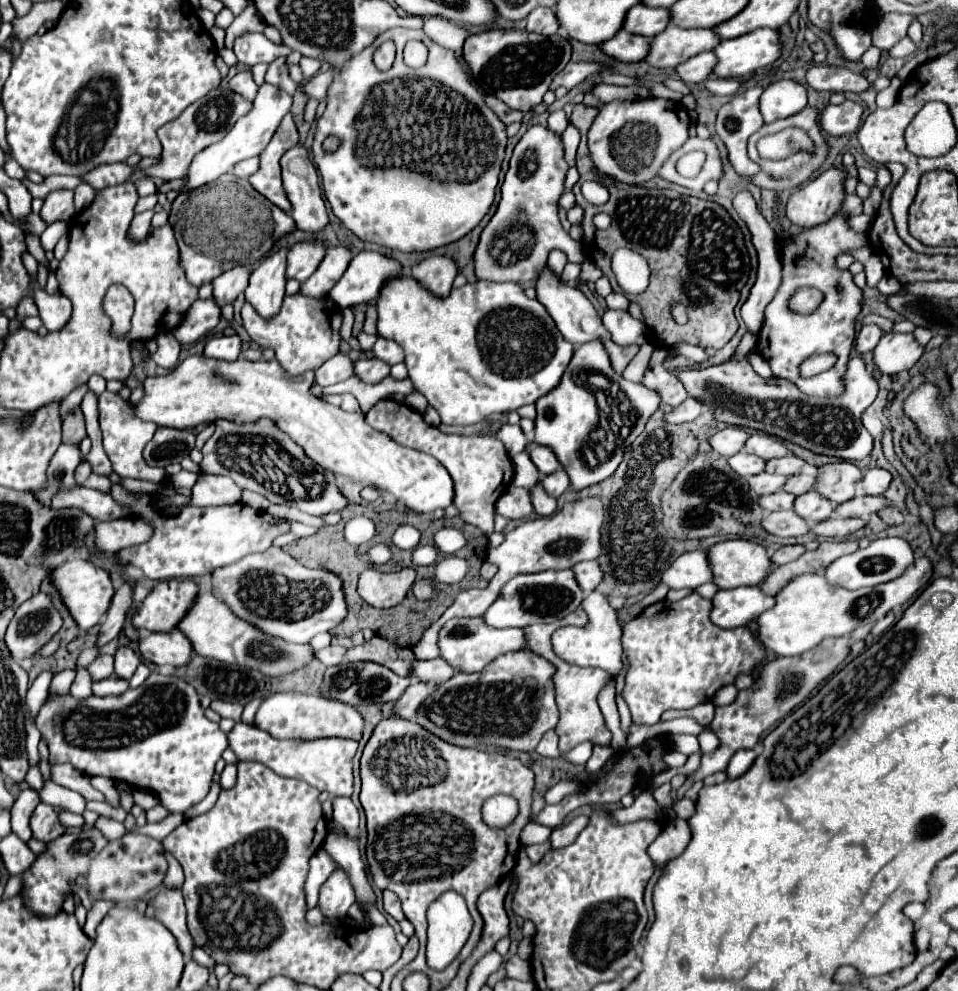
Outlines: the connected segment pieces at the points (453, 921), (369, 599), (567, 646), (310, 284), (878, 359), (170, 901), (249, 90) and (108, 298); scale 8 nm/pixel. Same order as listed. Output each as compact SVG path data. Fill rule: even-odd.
M447 891L429 905L427 922L427 965L433 971L443 971L459 955L461 947L465 945L465 941L471 933L471 927L473 927L473 919L467 911L463 897L459 897L459 893L455 893L455 891Z
M405 567L397 573L381 573L367 569L361 573L357 591L369 605L379 609L388 609L401 602L405 593L415 581L415 569Z
M599 591L589 593L581 607L587 611L589 615L589 623L585 627L561 627L553 633L553 649L555 655L571 665L579 665L579 667L601 667L605 669L611 677L617 677L623 669L623 661L621 661L621 627L617 625L615 619L615 611L613 607L607 603L607 597L601 595Z
M345 245L331 247L327 251L325 259L321 261L319 269L315 271L315 275L311 275L309 281L305 281L301 285L301 293L309 295L309 297L323 297L323 295L327 295L331 291L331 287L345 273L351 257L353 257L353 253L349 251L349 247L345 247Z
M885 333L873 351L873 363L881 375L897 375L911 369L923 355L913 333Z
M161 885L161 887L157 887L157 895L153 899L149 899L147 905L151 905L155 909L153 917L173 933L183 957L191 959L191 951L193 951L195 943L185 925L185 905L183 905L181 889L169 889L169 887Z
M241 71L229 81L229 89L233 93L239 93L245 101L253 101L257 95L257 85L251 77L251 71Z
M111 285L103 297L103 313L107 313L113 321L111 335L123 339L131 329L133 317L133 297L123 285Z

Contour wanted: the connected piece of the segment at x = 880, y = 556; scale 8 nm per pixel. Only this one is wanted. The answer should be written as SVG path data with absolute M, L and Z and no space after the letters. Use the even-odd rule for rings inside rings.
M885 537L885 539L877 539L871 541L869 547L865 549L857 549L851 555L843 555L837 561L833 561L827 569L825 569L825 577L831 585L835 587L843 587L843 589L859 589L859 587L873 587L879 583L887 583L895 577L899 577L907 565L913 563L913 551L909 547L909 543L905 539L899 537Z

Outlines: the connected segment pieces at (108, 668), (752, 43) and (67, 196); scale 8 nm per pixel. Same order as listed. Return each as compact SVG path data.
M99 655L91 667L87 667L87 671L91 673L93 681L103 681L107 677L113 675L113 657L111 655Z
M755 29L747 35L721 41L713 49L717 63L713 75L719 79L735 79L753 73L781 55L781 41L775 29Z
M57 189L45 197L41 217L47 223L53 223L57 219L69 221L73 215L75 215L75 207L73 207L73 191L71 189Z

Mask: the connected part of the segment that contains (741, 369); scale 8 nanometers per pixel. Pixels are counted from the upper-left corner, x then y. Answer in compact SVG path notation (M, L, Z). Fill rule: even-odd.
M751 347L743 357L729 357L721 365L711 365L705 369L685 369L673 371L673 375L683 383L689 397L707 405L719 423L729 423L735 427L757 429L767 435L775 435L783 441L791 441L813 453L837 457L845 461L865 459L873 449L873 437L861 423L861 413L877 397L877 381L867 371L861 357L853 357L847 363L847 373L843 375L845 391L839 397L811 397L801 393L791 381L785 379L759 379L753 371L749 357L759 353Z

